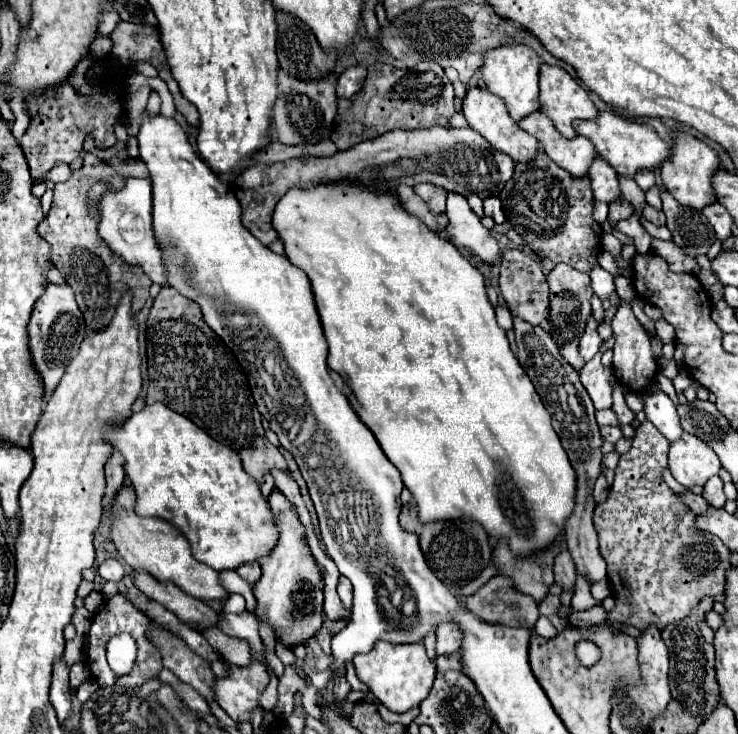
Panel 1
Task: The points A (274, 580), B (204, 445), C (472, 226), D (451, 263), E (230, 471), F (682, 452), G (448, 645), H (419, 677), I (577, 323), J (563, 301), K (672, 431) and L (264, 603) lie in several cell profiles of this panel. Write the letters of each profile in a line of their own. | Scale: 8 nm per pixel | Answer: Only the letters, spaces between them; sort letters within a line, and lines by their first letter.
A L
B E
C
D
F
G
H
I J
K

